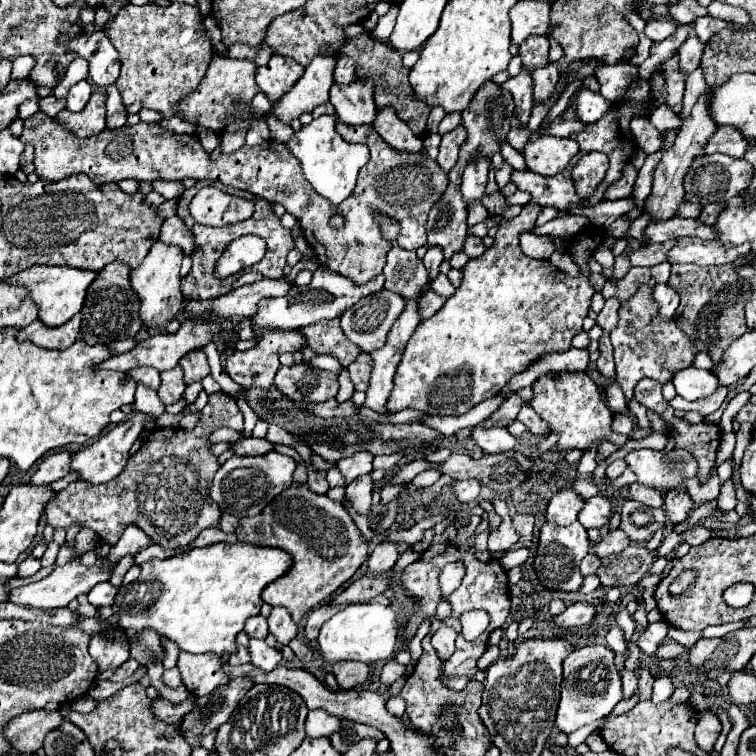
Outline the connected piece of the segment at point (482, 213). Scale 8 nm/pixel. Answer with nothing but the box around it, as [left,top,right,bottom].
[468,201,490,225]

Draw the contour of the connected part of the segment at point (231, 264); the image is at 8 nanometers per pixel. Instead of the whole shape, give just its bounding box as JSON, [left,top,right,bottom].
[216,235,266,277]

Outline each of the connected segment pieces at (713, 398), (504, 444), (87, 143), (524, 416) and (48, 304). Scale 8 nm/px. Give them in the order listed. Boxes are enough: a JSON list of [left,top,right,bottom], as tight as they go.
[[670,387,728,415],[472,427,516,453],[20,111,448,285],[518,407,550,435],[8,265,98,327]]

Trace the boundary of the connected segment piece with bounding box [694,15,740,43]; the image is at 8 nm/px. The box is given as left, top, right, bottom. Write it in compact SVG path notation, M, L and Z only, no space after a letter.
M706 15L706 17L700 17L698 21L696 21L696 33L698 33L698 37L700 37L700 41L702 43L706 43L712 35L716 35L720 29L724 29L724 27L732 27L732 29L740 29L738 25L732 25L732 23L724 23L722 19L716 19L716 17L710 17L710 15Z

